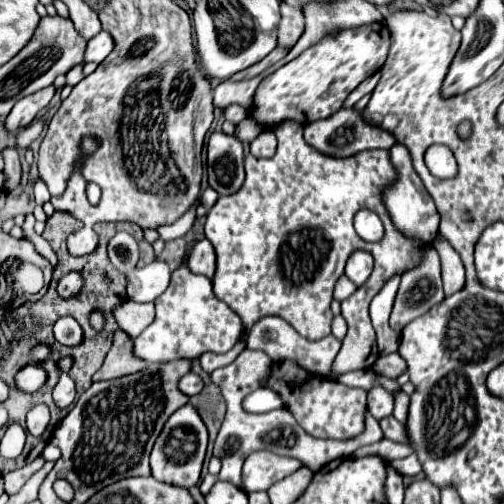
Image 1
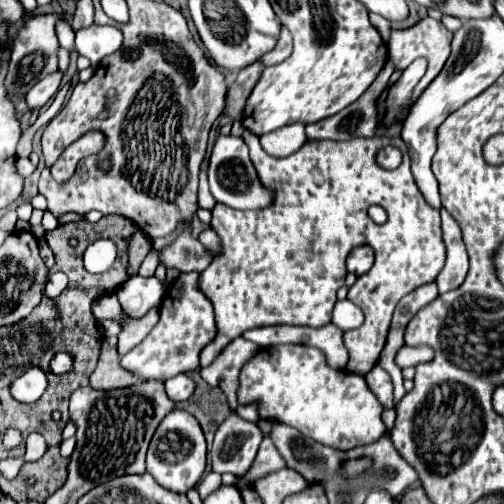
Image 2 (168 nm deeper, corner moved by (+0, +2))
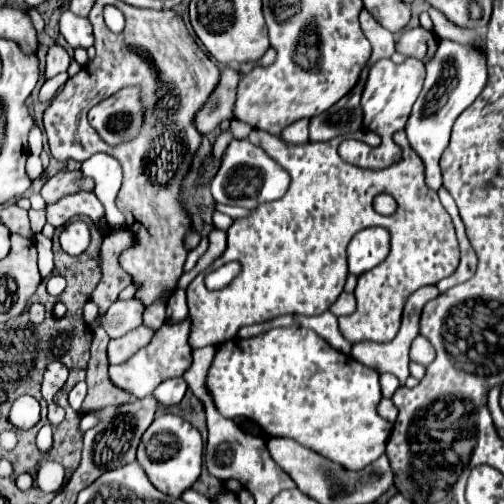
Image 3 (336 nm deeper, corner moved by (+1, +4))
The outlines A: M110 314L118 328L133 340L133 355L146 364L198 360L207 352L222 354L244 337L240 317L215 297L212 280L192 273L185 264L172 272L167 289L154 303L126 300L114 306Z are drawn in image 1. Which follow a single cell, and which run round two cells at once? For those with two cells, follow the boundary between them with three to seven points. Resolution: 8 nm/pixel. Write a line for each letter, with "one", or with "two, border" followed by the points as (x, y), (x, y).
A: two, border (154, 303), (154, 319), (134, 340)

